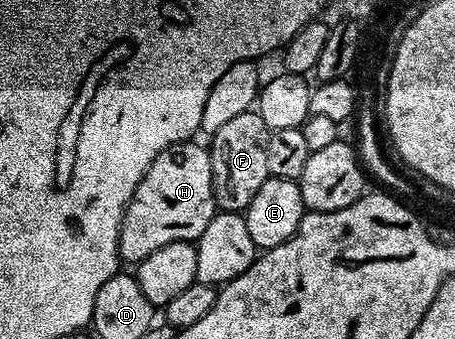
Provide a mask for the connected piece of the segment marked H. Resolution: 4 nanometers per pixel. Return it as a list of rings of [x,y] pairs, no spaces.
[[[187,140],[162,150],[134,191],[119,234],[119,256],[124,264],[137,265],[161,249],[167,239],[199,238],[217,214],[210,150],[195,142]]]

